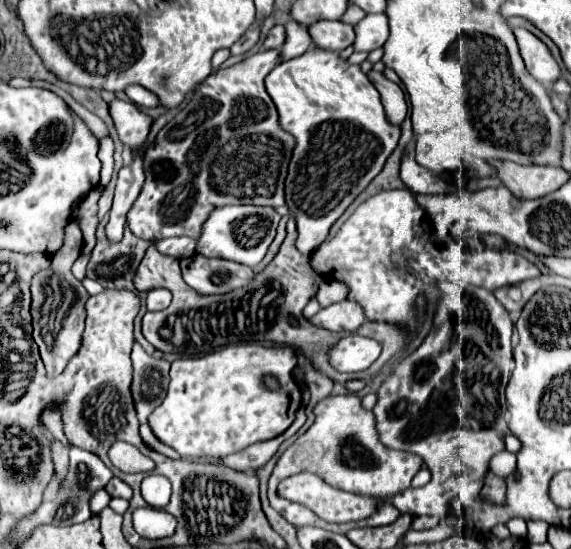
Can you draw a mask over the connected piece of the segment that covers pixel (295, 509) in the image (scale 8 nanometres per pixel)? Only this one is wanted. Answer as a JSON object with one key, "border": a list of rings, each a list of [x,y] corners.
{"border":[[[344,393],[344,395],[332,395],[326,397],[322,401],[316,403],[314,407],[314,425],[300,435],[278,459],[270,481],[268,481],[268,499],[270,505],[294,527],[320,527],[332,533],[344,533],[354,529],[354,527],[382,527],[382,525],[390,525],[392,521],[398,519],[400,513],[396,513],[396,509],[380,509],[378,513],[374,513],[374,517],[370,517],[368,521],[356,521],[356,523],[344,523],[344,525],[334,525],[334,523],[326,523],[324,519],[316,517],[316,513],[312,513],[306,505],[282,499],[276,491],[278,483],[290,475],[308,471],[318,475],[322,481],[326,481],[328,485],[342,489],[342,491],[352,491],[358,495],[388,495],[388,493],[398,493],[410,487],[412,477],[420,471],[422,467],[422,457],[418,457],[416,453],[406,453],[406,451],[396,451],[386,447],[376,431],[376,419],[372,411],[366,411],[362,407],[362,399],[358,395],[352,393]]]}

